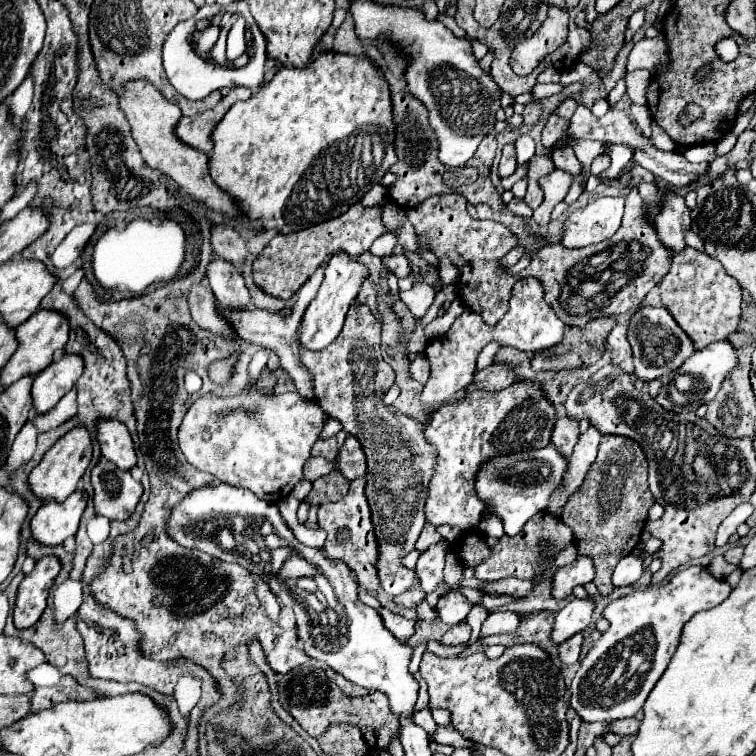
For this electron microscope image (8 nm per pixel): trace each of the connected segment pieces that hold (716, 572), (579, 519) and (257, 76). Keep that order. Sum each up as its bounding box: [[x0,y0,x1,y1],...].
[[707,555,736,579],[562,435,654,597],[162,3,266,101]]

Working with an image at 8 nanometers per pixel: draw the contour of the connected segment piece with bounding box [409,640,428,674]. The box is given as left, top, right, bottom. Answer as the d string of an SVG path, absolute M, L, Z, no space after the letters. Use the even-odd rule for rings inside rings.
M424 640L421 643L413 647L413 653L409 664L409 671L411 674L414 674L418 671L420 662L422 660L423 648L426 647L428 640Z

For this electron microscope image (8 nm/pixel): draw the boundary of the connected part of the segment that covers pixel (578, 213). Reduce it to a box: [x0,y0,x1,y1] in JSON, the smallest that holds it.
[562,197,624,249]

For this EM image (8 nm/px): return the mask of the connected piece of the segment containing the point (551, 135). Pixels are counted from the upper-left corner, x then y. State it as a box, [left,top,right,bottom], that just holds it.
[542,111,570,149]

